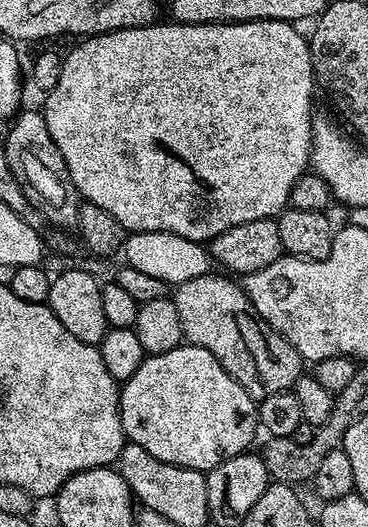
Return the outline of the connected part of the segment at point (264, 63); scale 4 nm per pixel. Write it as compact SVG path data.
M237 20L235 22L217 22L214 24L178 24L175 22L157 22L147 24L144 28L120 28L116 32L103 32L100 36L90 36L79 41L77 48L72 48L63 57L64 65L62 66L62 74L58 74L58 86L54 86L54 90L50 94L50 98L45 102L42 109L46 118L46 126L50 130L50 134L54 138L54 142L58 146L58 150L62 150L62 158L66 162L66 170L68 171L68 179L71 180L76 187L76 194L81 201L93 204L94 206L102 206L102 210L107 210L110 214L114 214L114 218L118 218L118 222L122 222L122 226L129 232L173 232L182 238L190 238L201 242L210 242L218 234L222 234L222 230L230 230L230 226L242 226L242 222L254 222L258 218L266 218L271 220L279 217L285 208L289 207L288 199L290 198L290 190L294 188L294 182L298 182L298 178L303 172L309 171L310 161L312 159L312 122L314 119L314 111L312 112L312 91L317 91L316 73L312 71L312 50L309 41L299 32L295 23L287 20Z

